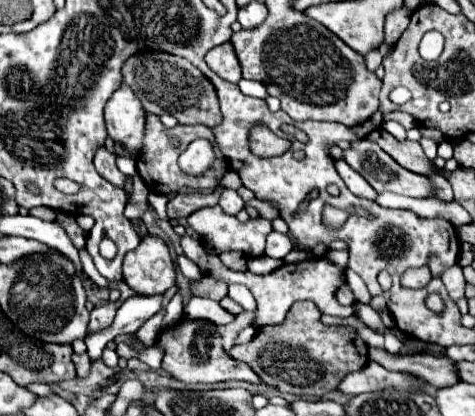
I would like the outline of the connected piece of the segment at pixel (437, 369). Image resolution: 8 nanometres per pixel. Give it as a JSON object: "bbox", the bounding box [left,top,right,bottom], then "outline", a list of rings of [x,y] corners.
{"bbox":[368,348,458,388],"outline":[[[368,348],[368,358],[372,362],[378,362],[386,370],[392,372],[406,372],[410,376],[422,378],[430,382],[436,388],[444,388],[448,384],[458,382],[458,374],[454,368],[454,362],[450,358],[436,358],[428,354],[390,354],[384,348]]]}

